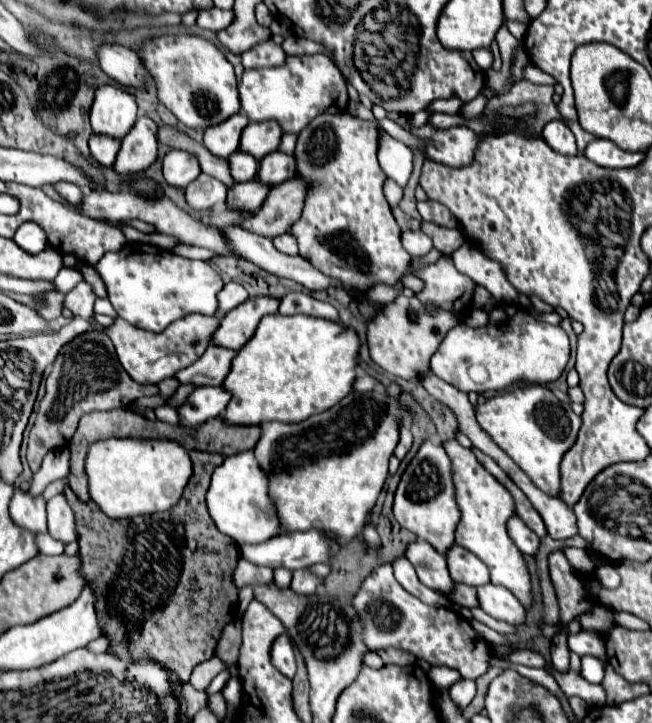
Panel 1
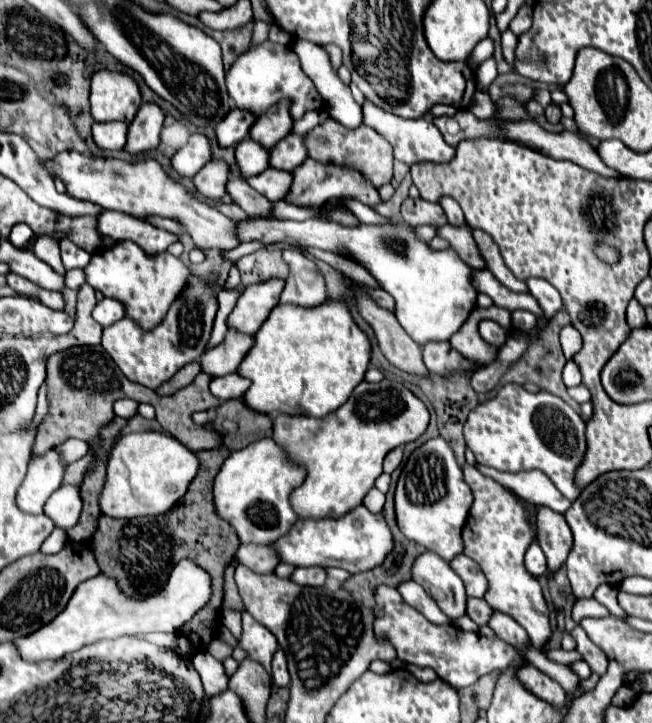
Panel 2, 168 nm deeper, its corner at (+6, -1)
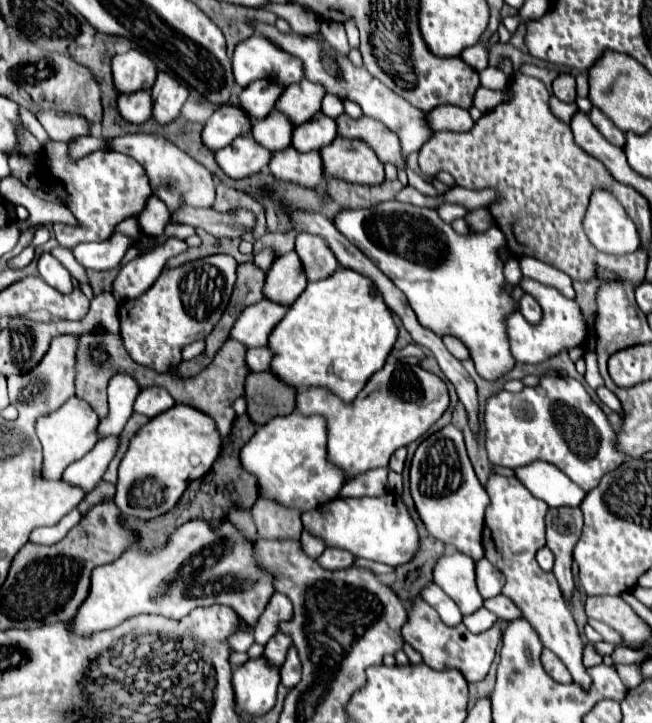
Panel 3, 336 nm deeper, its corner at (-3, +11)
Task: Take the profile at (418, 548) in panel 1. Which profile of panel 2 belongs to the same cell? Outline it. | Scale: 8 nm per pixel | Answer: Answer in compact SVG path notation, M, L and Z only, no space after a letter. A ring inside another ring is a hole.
M435 552L421 554L413 564L413 580L423 586L437 606L453 620L465 614L467 594L461 578L451 570L449 562L445 562Z

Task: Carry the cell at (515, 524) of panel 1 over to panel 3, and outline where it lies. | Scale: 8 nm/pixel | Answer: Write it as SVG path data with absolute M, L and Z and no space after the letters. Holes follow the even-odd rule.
M544 546L544 548L540 548L540 550L538 550L536 560L538 560L540 568L542 568L542 570L546 570L546 572L550 572L550 570L552 570L552 566L554 566L554 556L552 556L552 552L550 552L550 548L548 548L548 546Z

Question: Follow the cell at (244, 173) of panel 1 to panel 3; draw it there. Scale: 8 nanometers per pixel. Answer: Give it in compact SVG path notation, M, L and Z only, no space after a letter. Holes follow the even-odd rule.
M272 110L264 120L254 122L250 132L260 146L264 146L270 152L278 152L290 146L292 128L294 126L290 124L290 120L284 114Z

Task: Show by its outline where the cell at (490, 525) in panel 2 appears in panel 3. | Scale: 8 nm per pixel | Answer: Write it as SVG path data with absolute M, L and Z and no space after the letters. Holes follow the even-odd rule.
M492 474L486 482L486 492L490 496L490 506L486 510L482 546L486 558L506 576L502 594L508 596L520 608L522 616L536 628L544 648L552 650L566 664L574 682L588 688L590 676L582 666L582 650L586 644L578 634L576 622L566 606L558 580L552 572L544 572L534 558L536 552L546 544L544 518L548 512L548 504L540 498L534 498L514 476Z

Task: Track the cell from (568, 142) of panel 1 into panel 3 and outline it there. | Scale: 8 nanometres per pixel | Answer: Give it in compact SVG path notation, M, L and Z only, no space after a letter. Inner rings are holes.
M560 74L554 84L552 84L552 92L558 100L572 104L576 100L576 82L570 74Z

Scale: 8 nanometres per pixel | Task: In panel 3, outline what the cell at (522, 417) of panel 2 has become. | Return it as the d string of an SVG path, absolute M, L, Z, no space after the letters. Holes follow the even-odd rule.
M544 375L540 378L538 386L530 388L526 386L518 394L510 394L506 390L490 396L486 400L484 410L484 426L486 426L486 452L492 464L498 466L524 466L532 460L548 460L556 464L570 480L574 480L582 490L592 490L600 482L600 478L612 470L616 470L626 456L616 452L616 432L610 428L604 412L600 406L590 398L590 394L584 390L584 386L578 380L559 375Z

